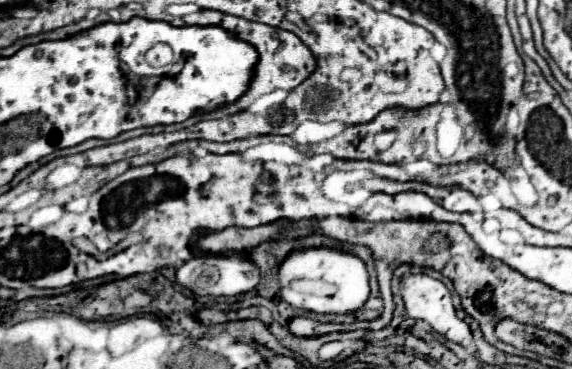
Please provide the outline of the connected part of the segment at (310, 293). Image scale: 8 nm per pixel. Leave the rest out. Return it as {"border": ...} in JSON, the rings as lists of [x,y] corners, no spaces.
{"border":[[[334,248],[292,252],[280,266],[280,282],[284,302],[316,314],[350,314],[360,310],[370,296],[368,272],[364,262],[354,254]]]}

